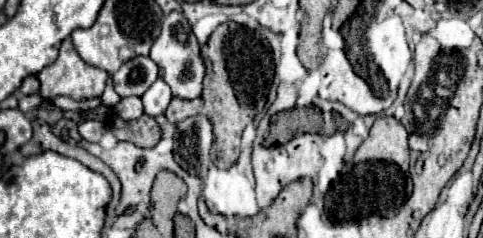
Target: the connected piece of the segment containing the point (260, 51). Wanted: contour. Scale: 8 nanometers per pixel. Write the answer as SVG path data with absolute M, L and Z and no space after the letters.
M222 22L208 38L204 46L200 46L202 58L210 64L210 74L204 78L204 92L202 92L202 106L200 112L212 120L214 126L214 152L212 162L218 168L230 168L240 154L240 136L246 124L264 108L268 88L274 76L274 62L272 52L260 40L260 36L234 22Z

